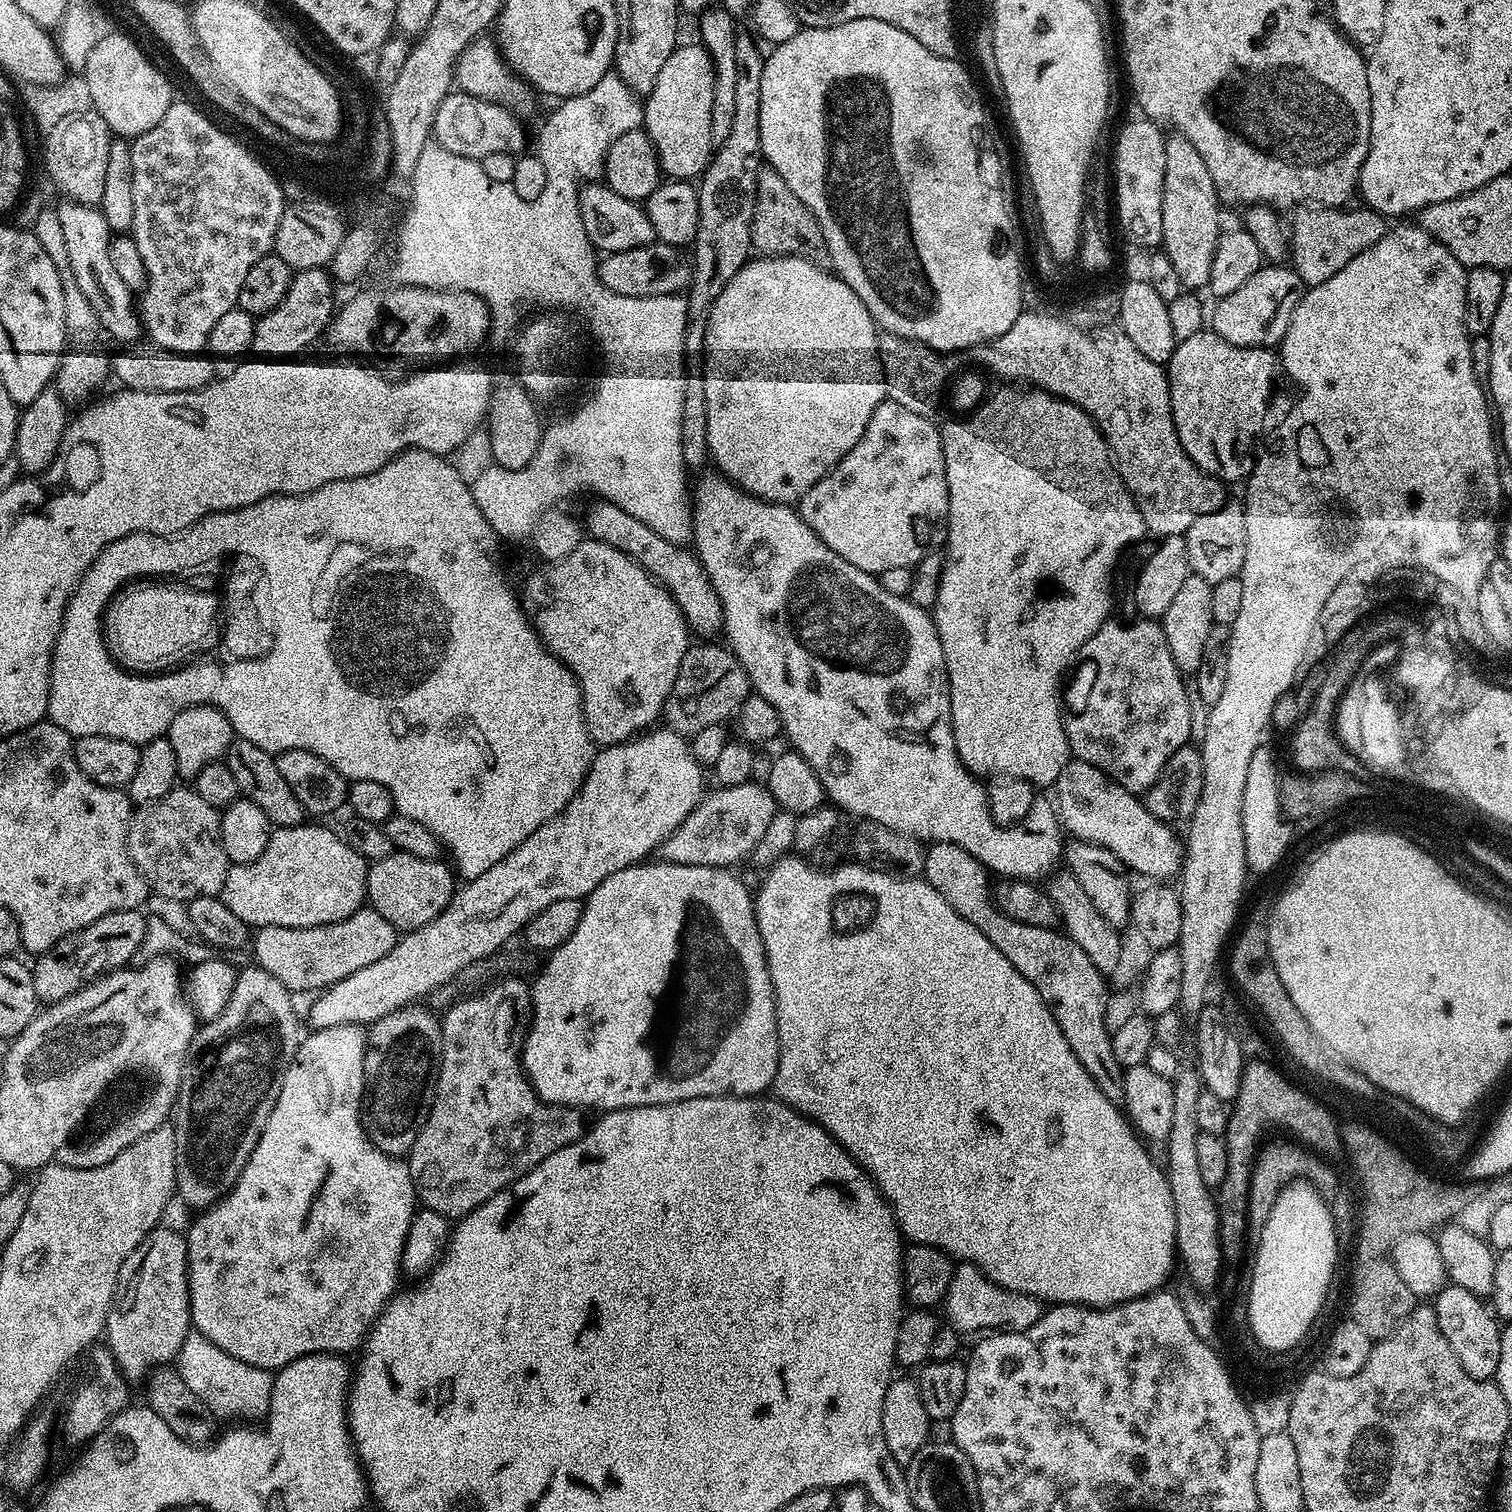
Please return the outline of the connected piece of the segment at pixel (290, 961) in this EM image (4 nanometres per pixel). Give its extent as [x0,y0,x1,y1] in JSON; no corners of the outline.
[250,906,398,994]

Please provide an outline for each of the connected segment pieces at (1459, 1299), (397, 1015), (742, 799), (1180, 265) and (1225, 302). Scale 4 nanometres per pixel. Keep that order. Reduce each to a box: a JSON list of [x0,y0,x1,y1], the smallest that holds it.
[[1434,1283,1502,1380],[364,1002,444,1158],[658,782,778,868],[1162,134,1222,290],[1210,266,1305,349]]

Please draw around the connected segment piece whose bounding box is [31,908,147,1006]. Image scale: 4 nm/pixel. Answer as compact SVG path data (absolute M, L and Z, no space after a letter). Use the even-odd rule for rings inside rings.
M135 908L118 910L98 918L98 922L90 922L90 926L82 930L71 932L48 952L39 953L35 957L36 964L31 965L37 1001L44 1006L56 1004L70 998L70 994L93 980L99 980L109 970L131 965L137 959L146 928L147 919L143 911Z

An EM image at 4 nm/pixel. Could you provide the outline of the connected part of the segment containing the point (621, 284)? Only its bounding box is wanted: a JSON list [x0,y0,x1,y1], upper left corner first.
[599,242,693,300]

